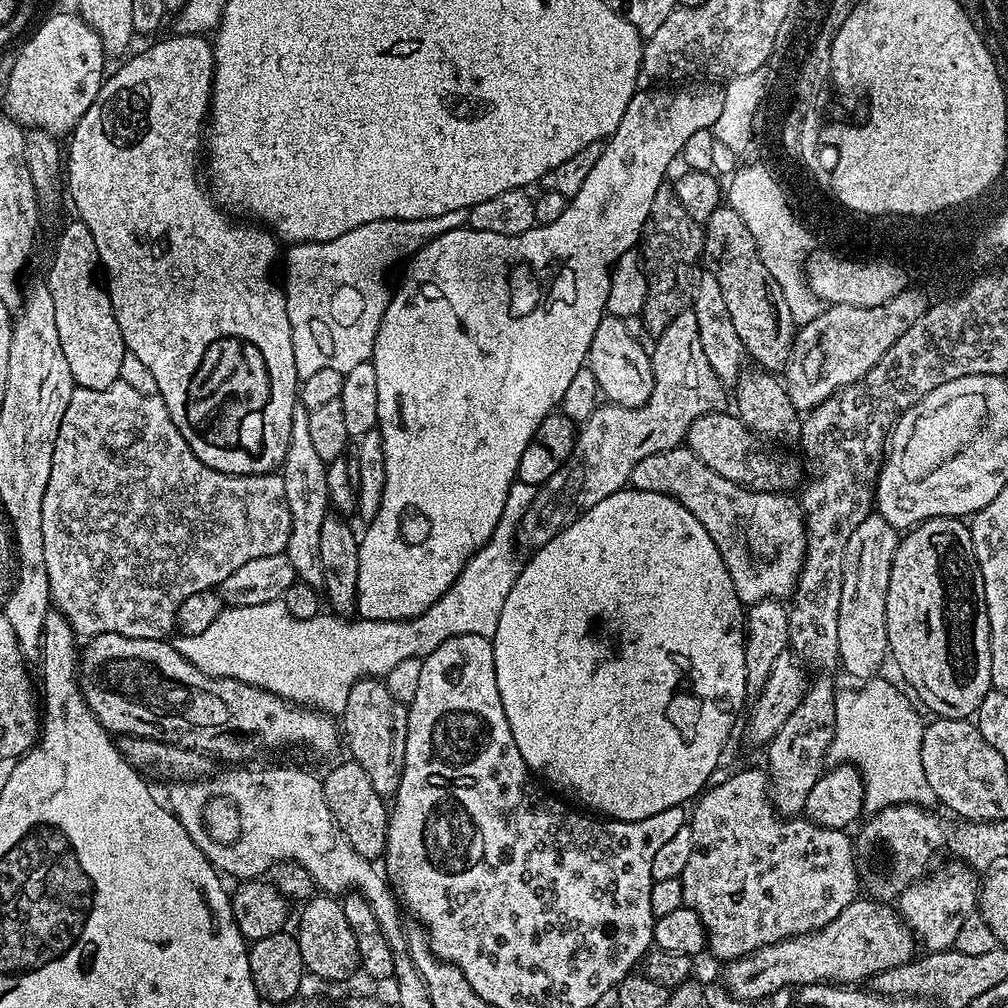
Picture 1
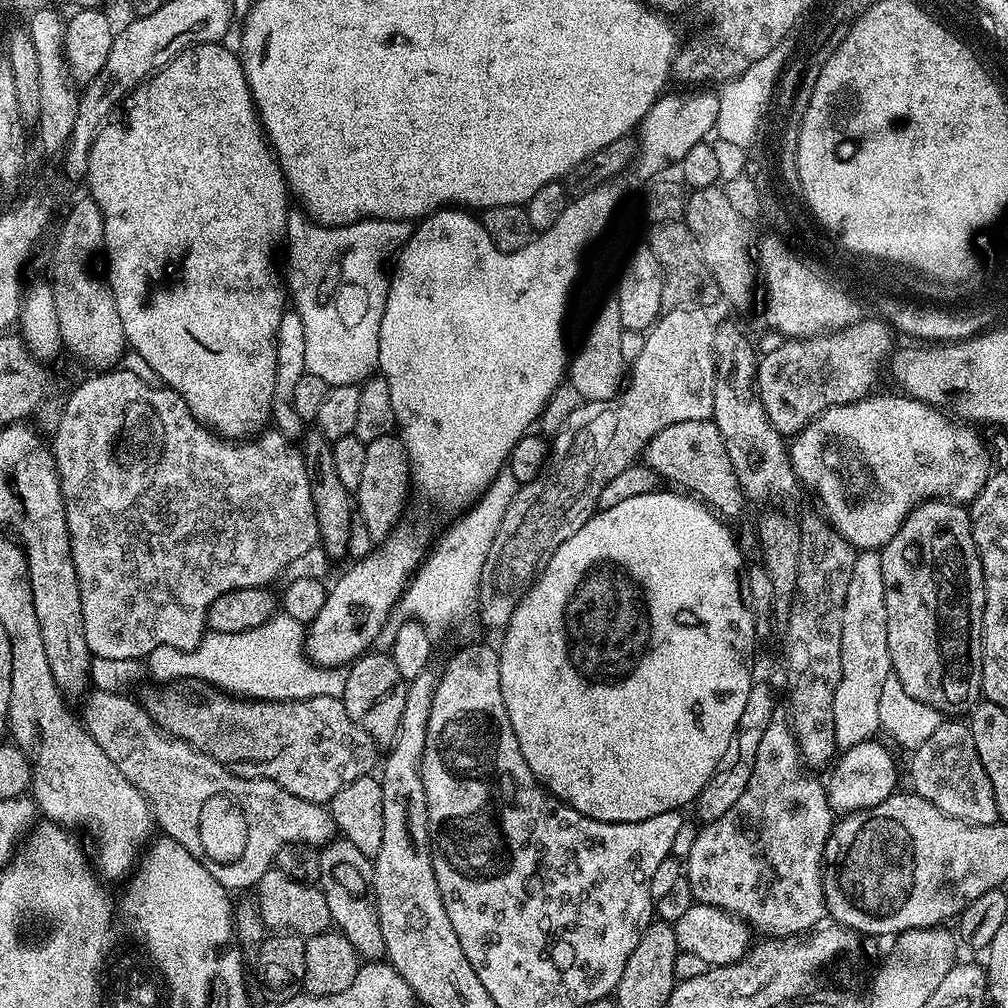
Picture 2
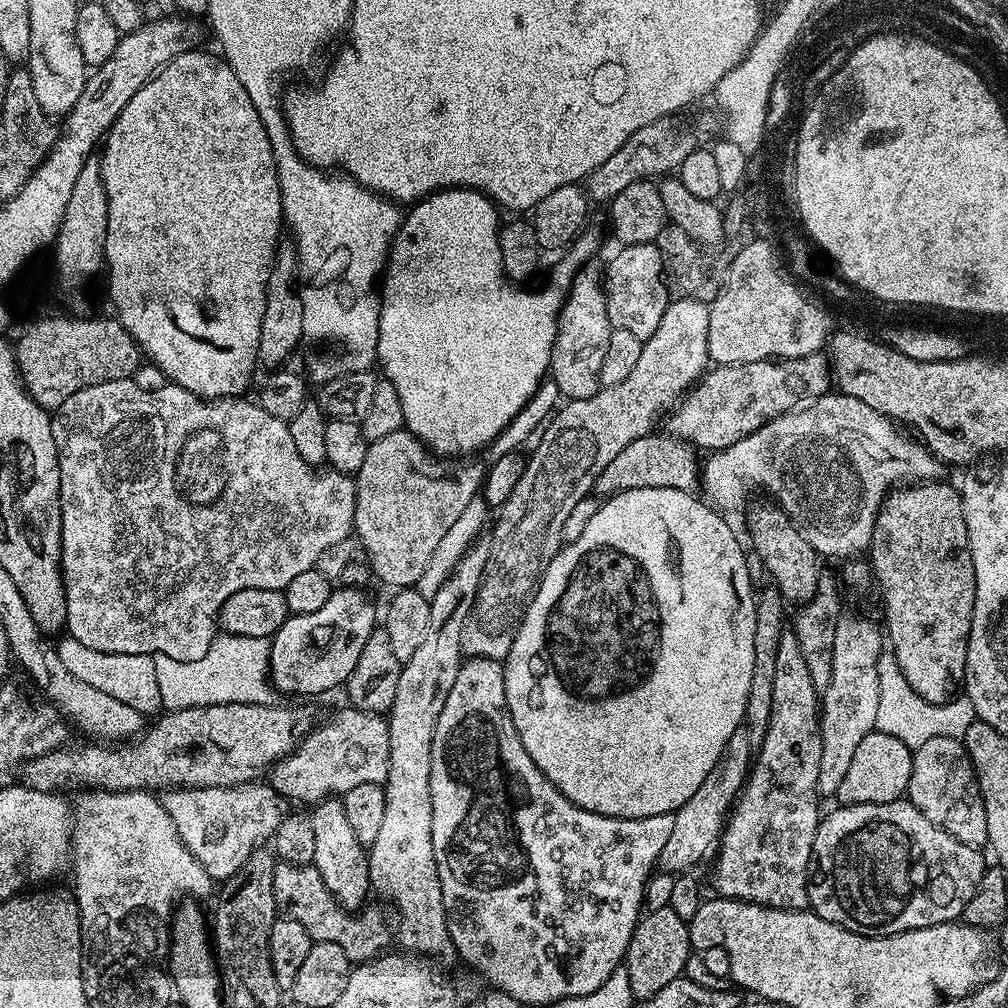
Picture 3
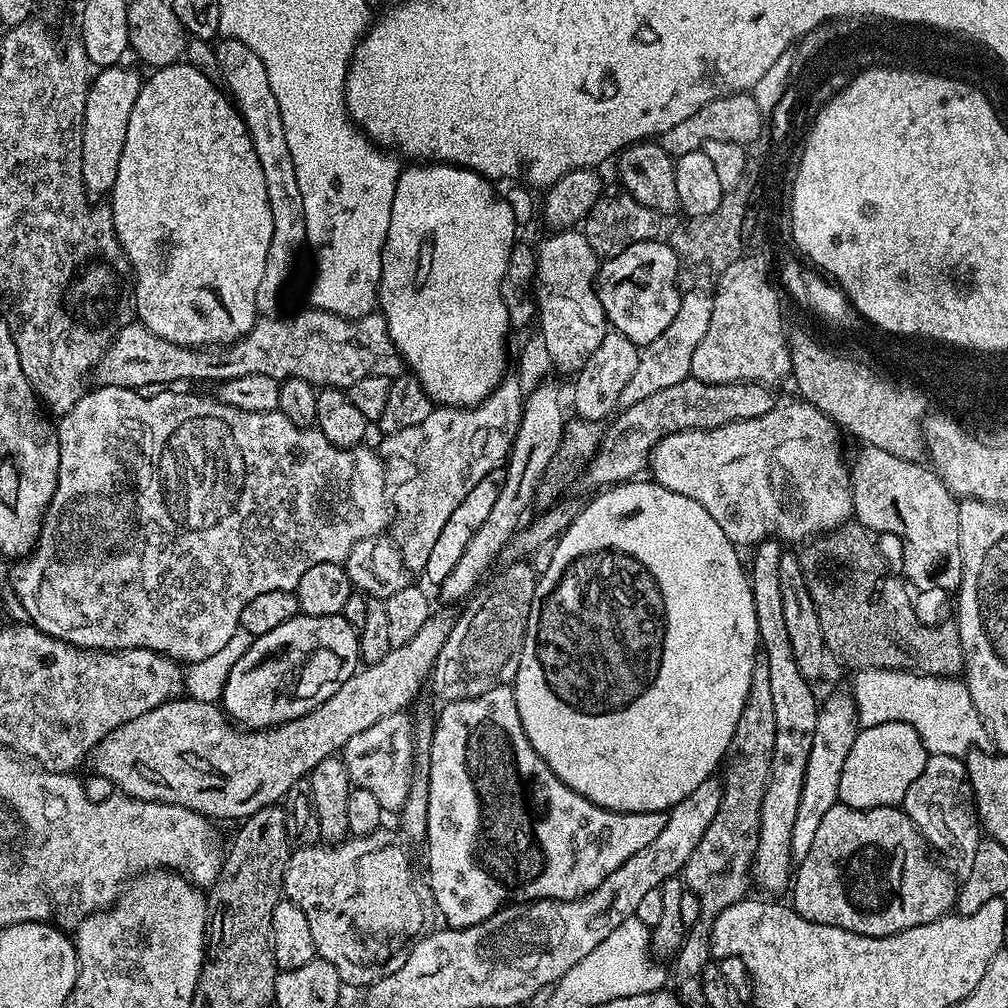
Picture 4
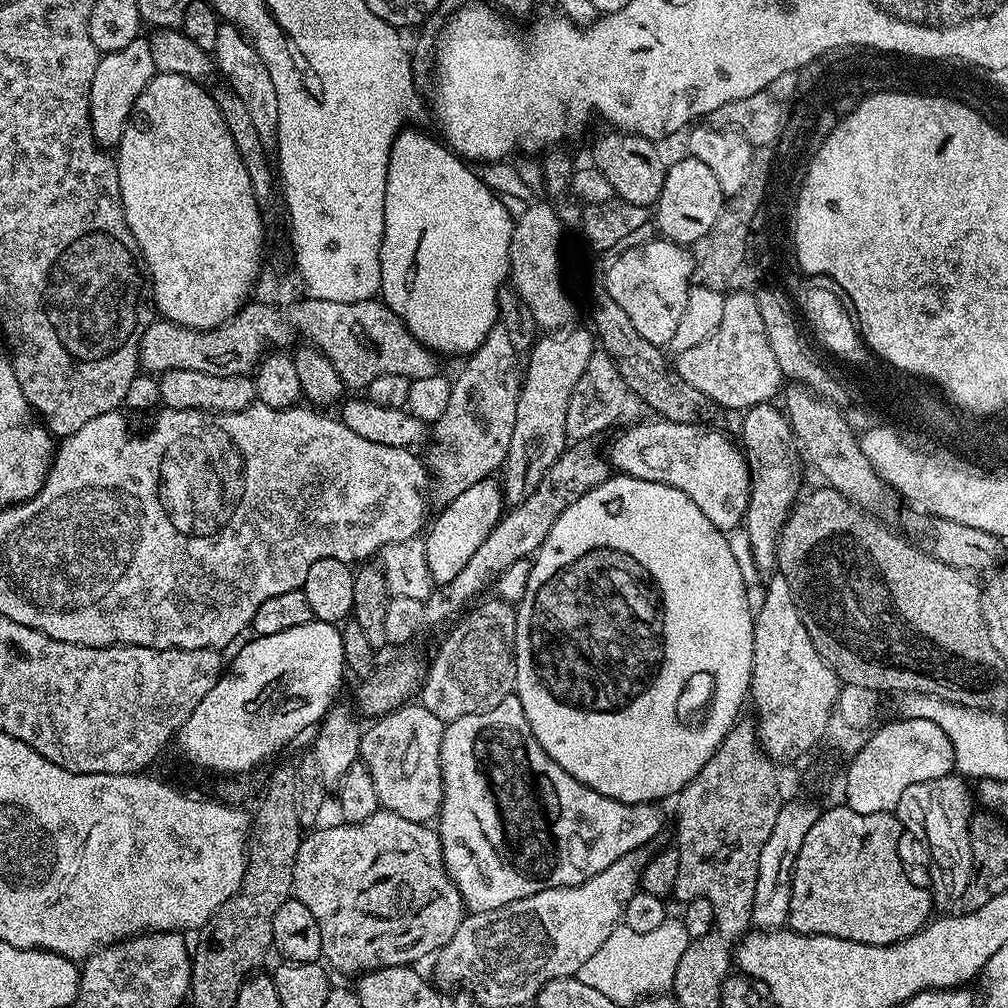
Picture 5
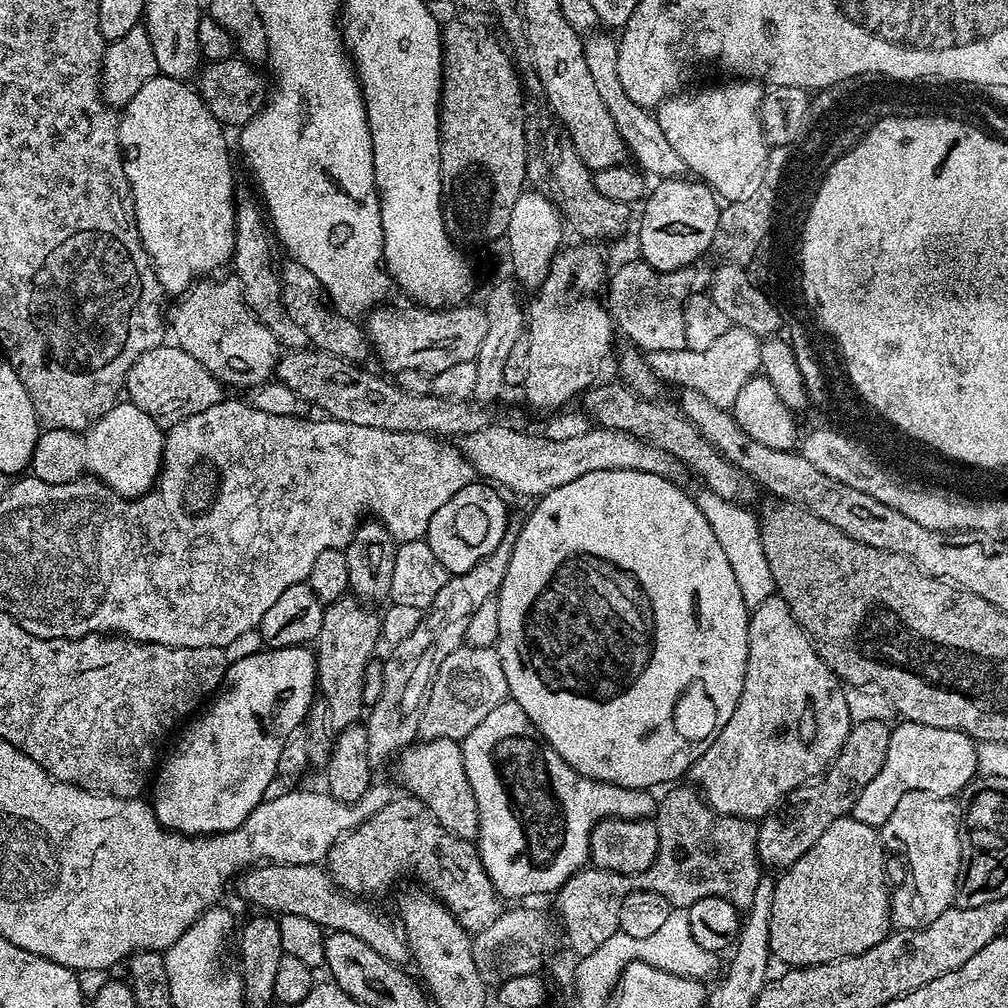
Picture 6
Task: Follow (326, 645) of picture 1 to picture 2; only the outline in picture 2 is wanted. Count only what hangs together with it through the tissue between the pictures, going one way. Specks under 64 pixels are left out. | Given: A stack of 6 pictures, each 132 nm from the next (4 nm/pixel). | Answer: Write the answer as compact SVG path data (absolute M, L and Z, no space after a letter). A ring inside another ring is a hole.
M505 466L492 479L490 486L479 500L461 515L464 517L454 521L445 530L440 545L427 553L424 563L420 565L416 575L405 588L404 595L388 615L388 620L382 626L375 642L377 649L391 649L394 638L398 638L398 630L402 630L402 626L409 621L416 621L436 633L448 632L451 628L464 628L475 616L477 619L482 562L486 562L486 554L502 522L502 514L506 514L510 502L514 502L519 489L519 482ZM274 614L264 623L241 632L209 631L191 650L158 646L158 650L148 655L146 664L160 682L181 678L205 680L225 691L259 700L343 697L346 675L343 667L321 667L313 662L306 651L305 625L283 614Z

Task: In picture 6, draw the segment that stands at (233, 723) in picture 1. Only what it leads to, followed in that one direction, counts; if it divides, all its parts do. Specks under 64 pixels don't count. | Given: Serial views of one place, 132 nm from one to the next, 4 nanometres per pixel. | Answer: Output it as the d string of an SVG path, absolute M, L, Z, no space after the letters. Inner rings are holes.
M438 738L421 739L407 748L401 748L396 760L396 780L407 795L421 800L435 814L436 820L450 834L463 840L475 841L478 830L478 802L474 802L474 790L470 790L470 778L466 778L466 766L462 762L462 744L458 740Z

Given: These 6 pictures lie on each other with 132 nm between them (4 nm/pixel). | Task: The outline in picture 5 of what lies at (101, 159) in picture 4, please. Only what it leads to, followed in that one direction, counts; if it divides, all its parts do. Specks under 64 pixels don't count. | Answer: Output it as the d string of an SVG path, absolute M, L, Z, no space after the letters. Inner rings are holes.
M138 38L127 46L122 46L122 50L101 55L98 66L94 70L94 78L90 82L92 134L101 148L112 150L119 145L138 94L146 90L146 86L155 75L157 70L154 66L154 56L150 54L147 39Z

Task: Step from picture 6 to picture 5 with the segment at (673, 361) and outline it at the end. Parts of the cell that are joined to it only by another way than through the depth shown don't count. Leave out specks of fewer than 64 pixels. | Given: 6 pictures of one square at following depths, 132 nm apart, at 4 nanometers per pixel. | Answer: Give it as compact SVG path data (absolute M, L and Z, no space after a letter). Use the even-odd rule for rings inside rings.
M729 291L724 297L722 322L718 322L718 330L714 330L714 334L710 334L706 342L698 342L698 346L679 353L675 359L674 371L682 378L682 382L690 382L694 390L702 390L702 394L706 394L706 398L710 398L713 404L721 409L747 410L759 404L775 401L782 392L780 384L785 383L782 370L778 366L778 358L774 358L774 350L770 350L770 338L766 338L766 326L762 323L758 302L751 291L749 293Z

